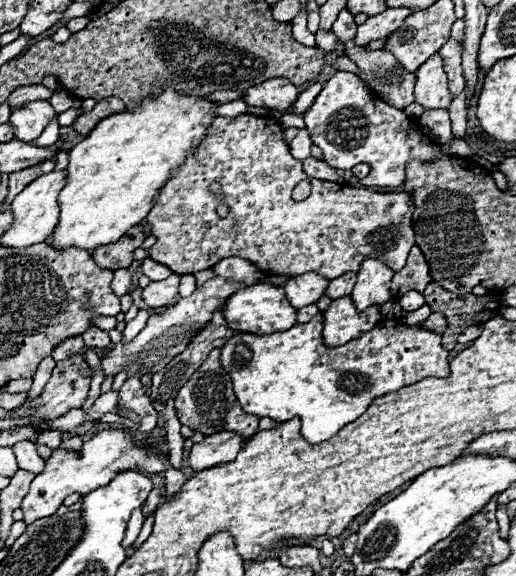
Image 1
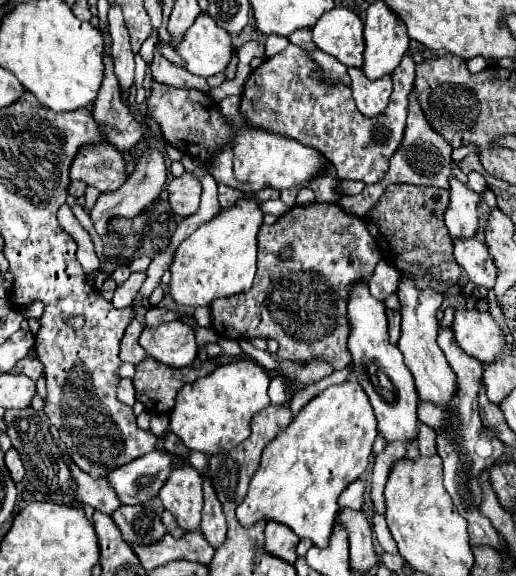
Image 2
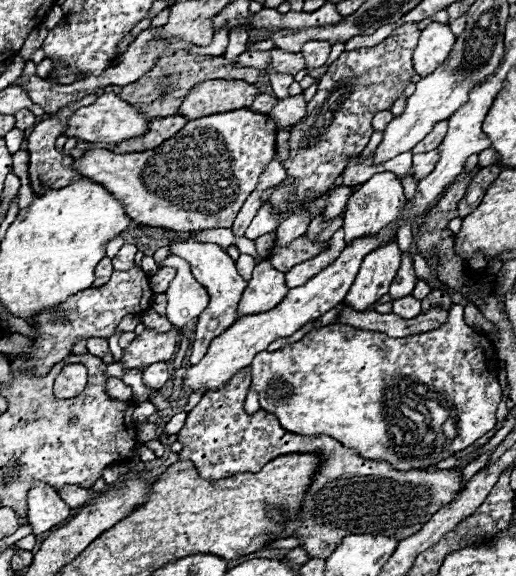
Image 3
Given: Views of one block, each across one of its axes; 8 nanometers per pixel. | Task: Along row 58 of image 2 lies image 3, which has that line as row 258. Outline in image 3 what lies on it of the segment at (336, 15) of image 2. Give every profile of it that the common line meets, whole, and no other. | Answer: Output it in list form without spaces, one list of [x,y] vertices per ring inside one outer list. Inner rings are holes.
[[[386,228],[380,234],[372,236],[372,238],[360,238],[354,240],[350,246],[346,246],[340,254],[338,260],[334,260],[328,268],[324,268],[320,274],[316,274],[312,280],[308,280],[304,286],[300,288],[292,288],[286,298],[272,310],[268,312],[258,312],[258,314],[250,314],[244,318],[238,318],[226,332],[222,332],[220,336],[216,336],[210,346],[208,352],[204,354],[204,358],[194,364],[188,366],[184,372],[184,386],[182,392],[186,396],[194,394],[196,390],[214,390],[214,388],[224,388],[230,382],[230,376],[234,376],[236,372],[240,372],[242,368],[250,366],[254,356],[262,350],[266,350],[268,344],[272,344],[278,338],[288,338],[292,336],[296,330],[300,330],[306,322],[320,318],[324,312],[332,310],[336,304],[340,304],[346,296],[346,292],[350,290],[350,284],[354,282],[354,276],[364,260],[364,256],[378,248],[382,242],[390,240],[390,236],[396,236],[396,228]]]

